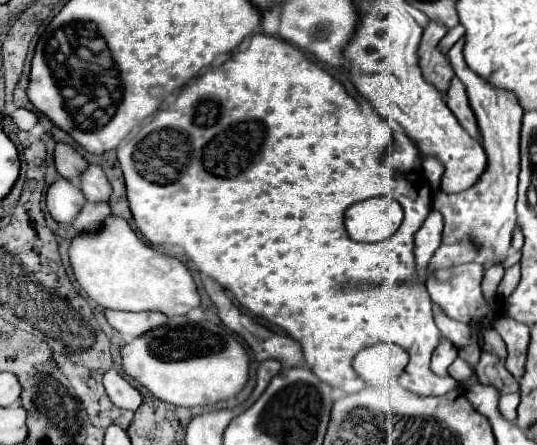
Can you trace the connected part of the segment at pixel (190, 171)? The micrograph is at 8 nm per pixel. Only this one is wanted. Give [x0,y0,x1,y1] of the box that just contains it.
[119,33,459,405]

